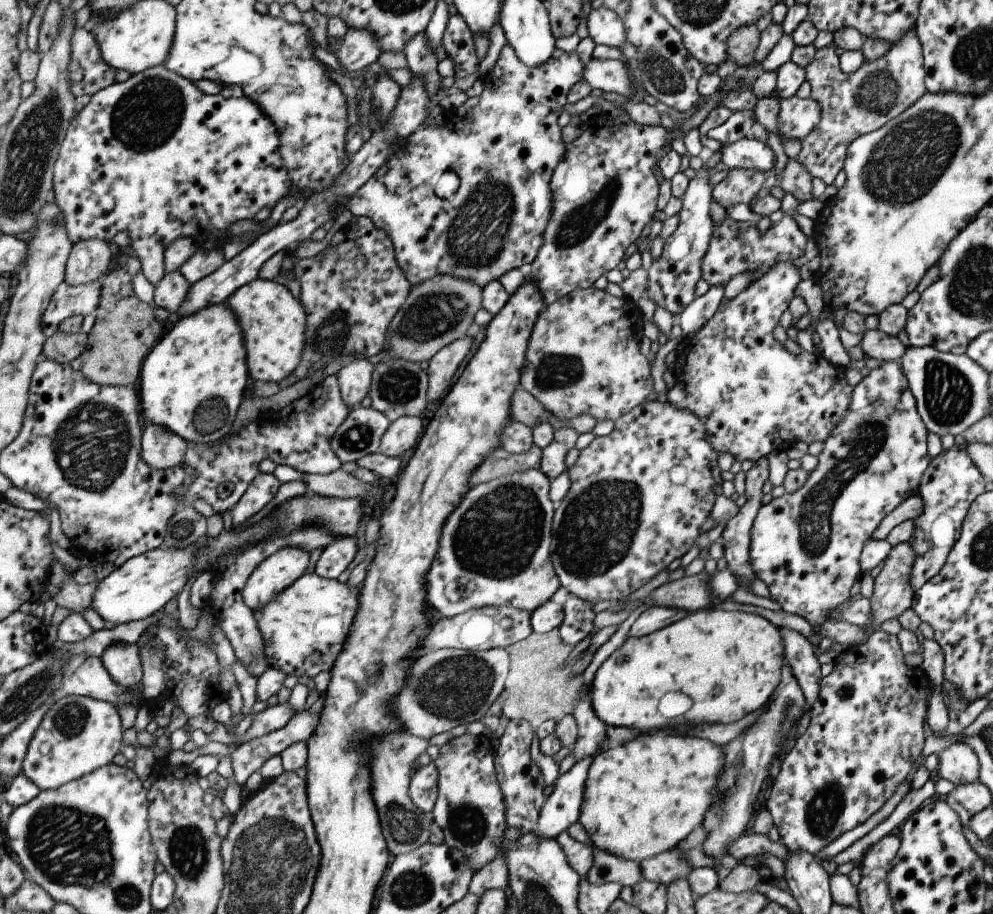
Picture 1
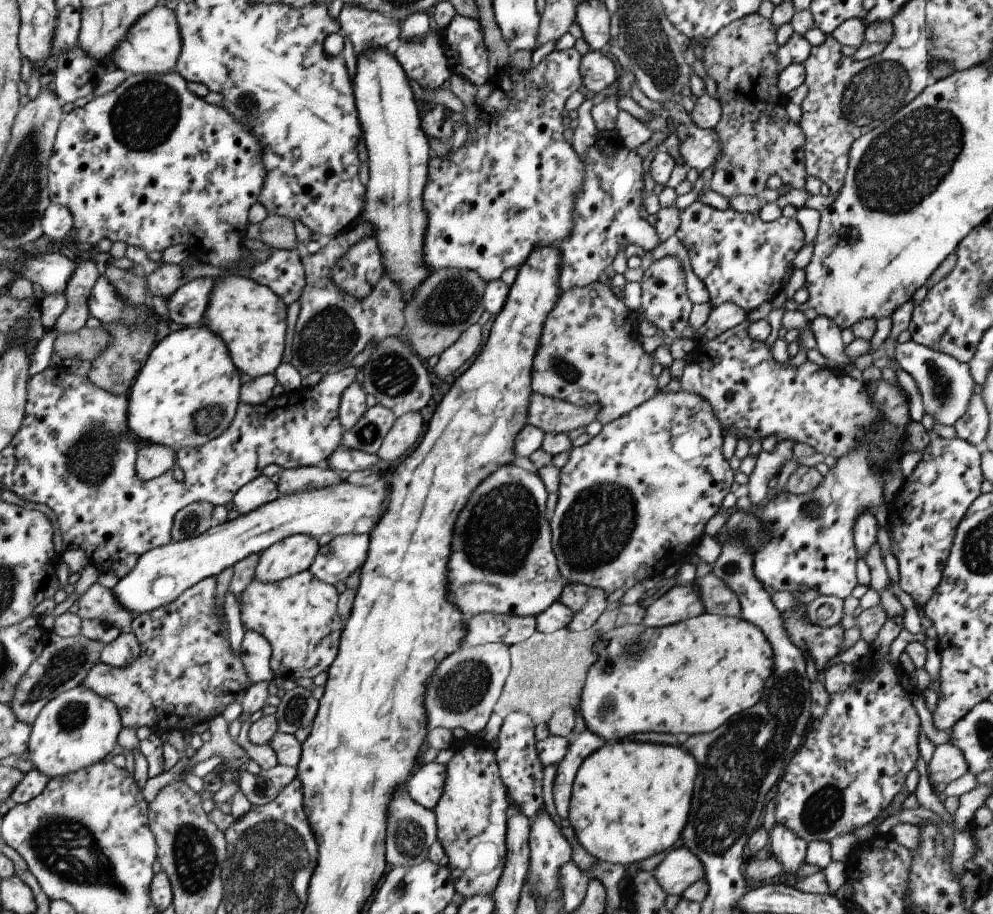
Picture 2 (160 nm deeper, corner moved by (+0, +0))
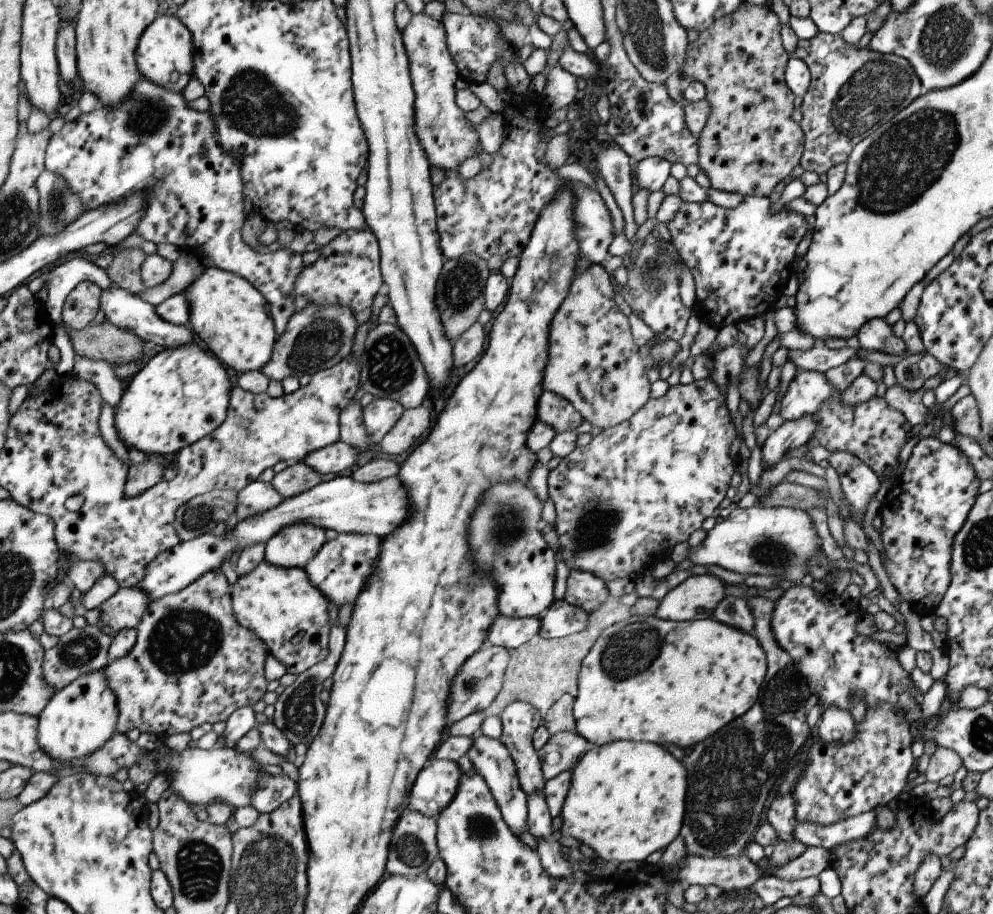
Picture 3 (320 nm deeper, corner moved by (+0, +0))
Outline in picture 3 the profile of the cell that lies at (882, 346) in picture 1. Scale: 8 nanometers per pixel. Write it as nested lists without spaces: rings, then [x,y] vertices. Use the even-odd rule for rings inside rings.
[[[814,345],[805,352],[789,351],[787,358],[797,369],[809,370],[824,374],[831,368],[836,368],[855,356],[857,348],[843,346],[839,349],[827,349],[823,345]]]

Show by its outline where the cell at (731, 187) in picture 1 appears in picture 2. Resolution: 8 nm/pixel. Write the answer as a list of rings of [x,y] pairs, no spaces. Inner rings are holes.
[[[756,11],[719,28],[714,37],[709,38],[703,45],[700,62],[703,63],[706,76],[713,79],[717,85],[717,100],[721,112],[718,124],[712,129],[717,136],[720,154],[712,163],[713,176],[706,187],[725,199],[743,195],[756,197],[766,188],[767,179],[773,175],[781,179],[782,185],[803,190],[807,176],[804,170],[804,135],[799,124],[788,121],[784,110],[788,104],[787,96],[776,86],[778,78],[776,30],[770,20],[762,18]]]

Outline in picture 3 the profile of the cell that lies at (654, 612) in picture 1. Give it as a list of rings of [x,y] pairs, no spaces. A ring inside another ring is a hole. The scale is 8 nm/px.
[[[689,576],[659,600],[655,618],[667,621],[712,619],[715,606],[723,600],[725,584],[716,576]]]

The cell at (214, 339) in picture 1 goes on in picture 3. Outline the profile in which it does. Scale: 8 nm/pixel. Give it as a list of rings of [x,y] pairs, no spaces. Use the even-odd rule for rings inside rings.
[[[198,341],[165,348],[145,362],[123,388],[121,400],[115,406],[114,426],[117,437],[126,448],[135,448],[146,457],[179,453],[184,447],[212,434],[225,419],[232,384],[226,369]]]

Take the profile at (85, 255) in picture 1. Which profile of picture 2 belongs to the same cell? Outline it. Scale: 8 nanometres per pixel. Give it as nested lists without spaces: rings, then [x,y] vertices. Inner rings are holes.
[[[85,261],[78,264],[78,270],[69,280],[64,293],[68,306],[56,323],[55,331],[58,334],[75,333],[85,327],[91,316],[89,298],[101,276],[95,262]]]

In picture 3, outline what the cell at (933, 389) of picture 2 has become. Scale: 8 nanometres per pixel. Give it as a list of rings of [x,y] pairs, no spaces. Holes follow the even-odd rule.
[[[872,319],[865,322],[857,330],[855,335],[859,342],[859,348],[867,352],[880,352],[888,355],[898,356],[903,358],[905,356],[905,345],[900,337],[893,336],[891,327],[883,319]]]

